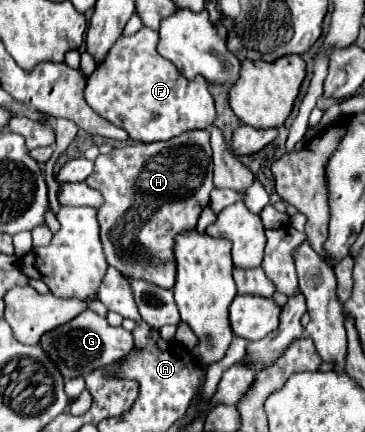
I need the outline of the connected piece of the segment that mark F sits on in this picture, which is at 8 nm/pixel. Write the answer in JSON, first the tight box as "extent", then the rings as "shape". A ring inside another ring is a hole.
{"extent":[84,27,216,142],"shape":[[[142,27],[132,36],[122,36],[106,58],[88,76],[84,100],[102,118],[124,128],[136,142],[158,142],[188,130],[210,128],[216,118],[214,98],[204,80],[186,80],[176,66],[156,50],[158,32]]]}

